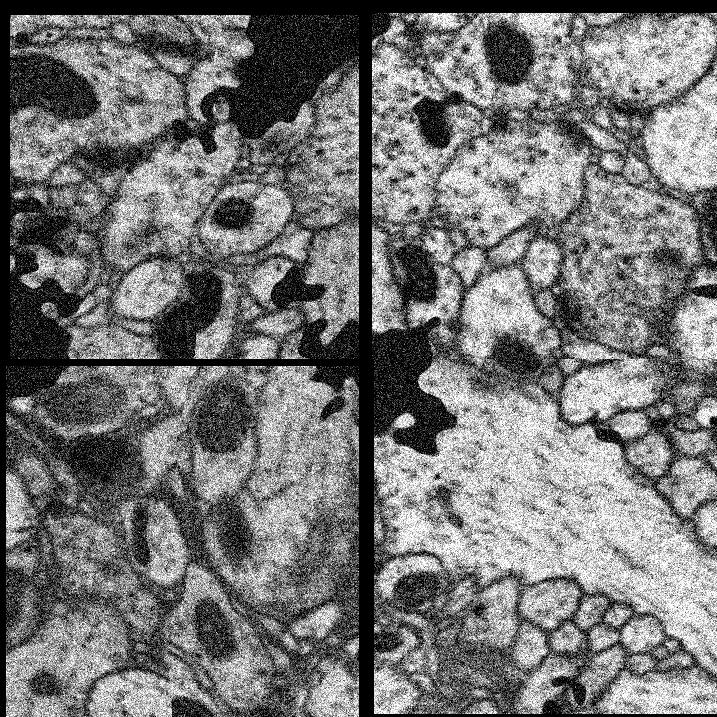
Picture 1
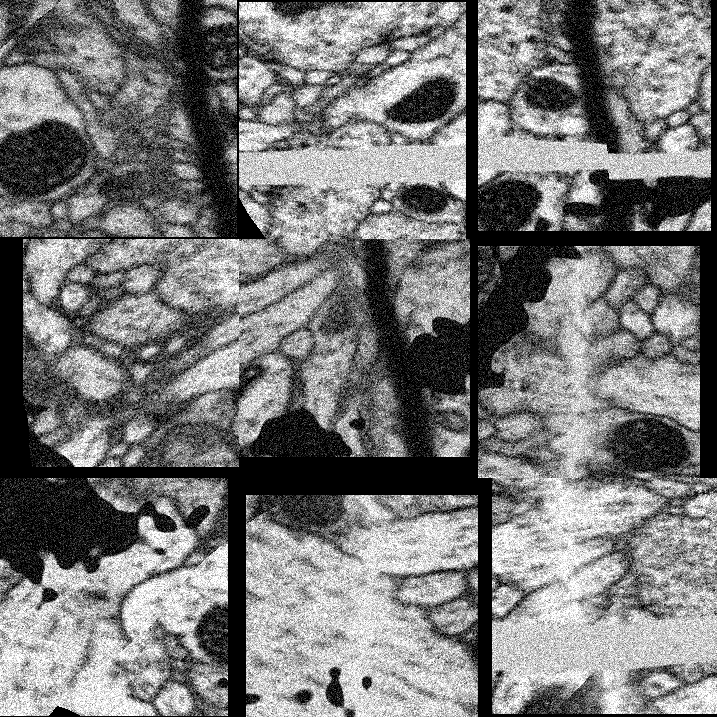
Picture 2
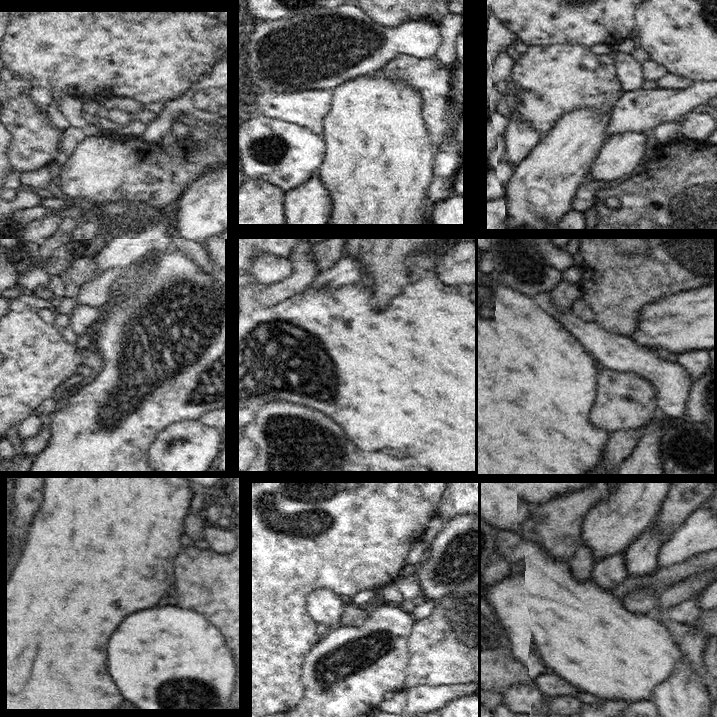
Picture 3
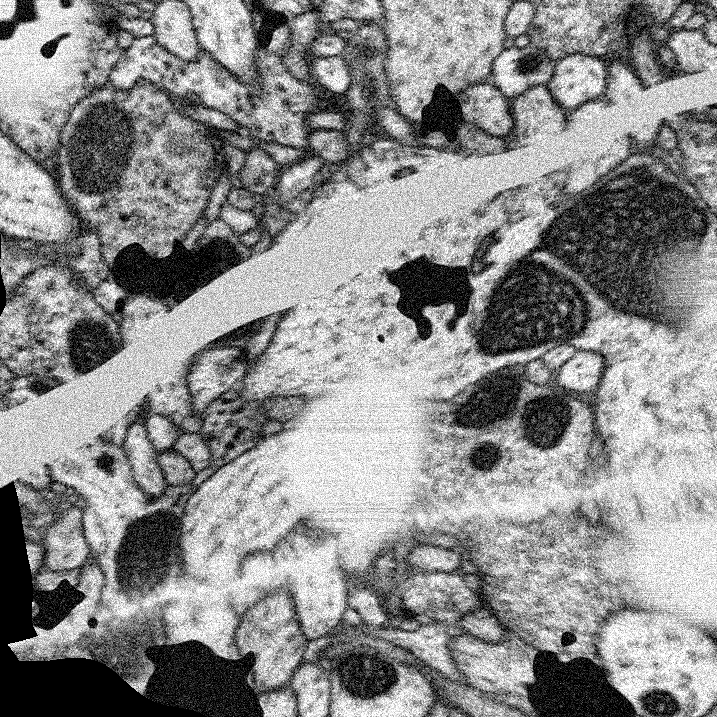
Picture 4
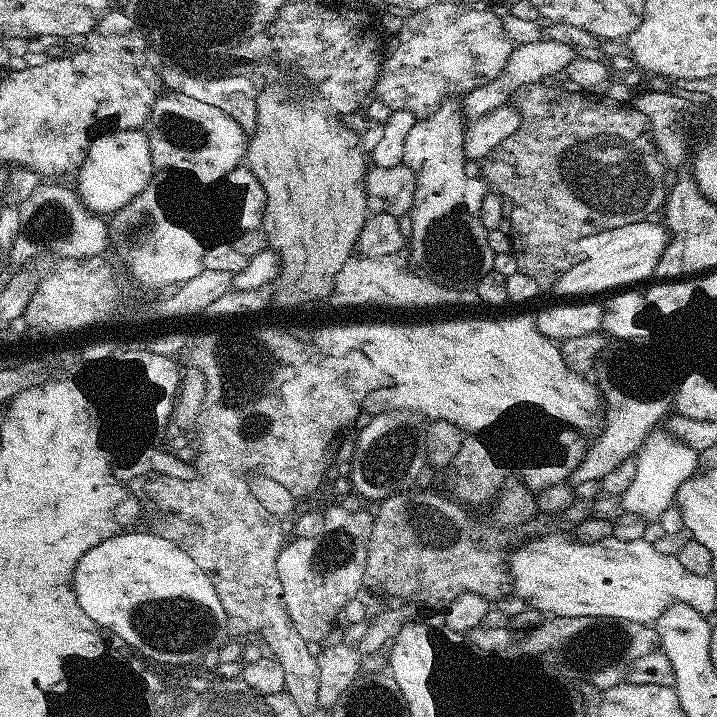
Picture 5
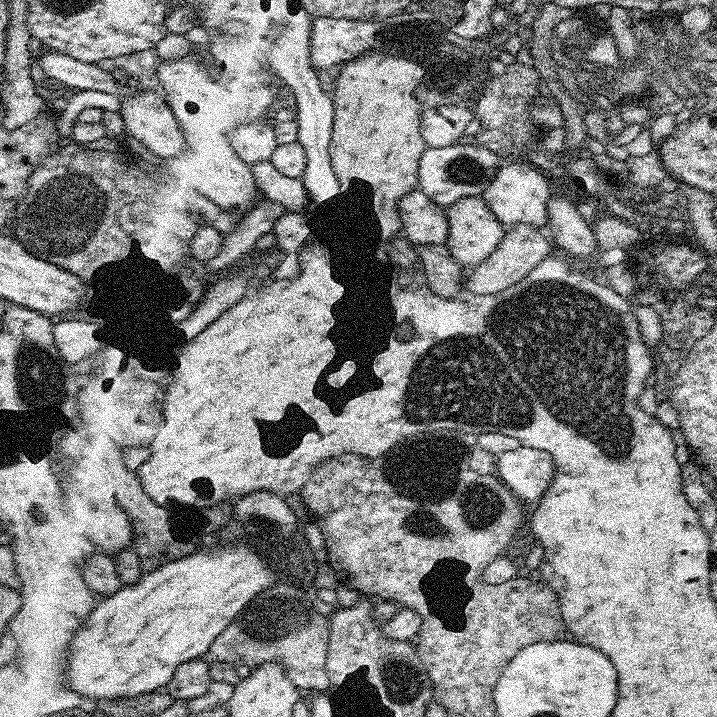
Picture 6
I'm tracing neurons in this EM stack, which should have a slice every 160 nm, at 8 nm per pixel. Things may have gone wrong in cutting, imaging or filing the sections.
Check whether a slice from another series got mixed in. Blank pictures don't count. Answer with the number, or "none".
none

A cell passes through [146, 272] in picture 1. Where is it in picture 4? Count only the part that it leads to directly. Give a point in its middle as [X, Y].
[574, 79]

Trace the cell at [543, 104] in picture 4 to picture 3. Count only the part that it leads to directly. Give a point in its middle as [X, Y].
[256, 215]

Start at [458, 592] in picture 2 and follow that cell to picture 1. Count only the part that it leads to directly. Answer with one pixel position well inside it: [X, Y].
[628, 426]

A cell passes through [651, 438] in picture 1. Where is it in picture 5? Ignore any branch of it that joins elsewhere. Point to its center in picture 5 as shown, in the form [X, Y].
[579, 354]

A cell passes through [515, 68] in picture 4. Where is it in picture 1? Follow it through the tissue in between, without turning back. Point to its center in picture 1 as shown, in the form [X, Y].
[244, 218]

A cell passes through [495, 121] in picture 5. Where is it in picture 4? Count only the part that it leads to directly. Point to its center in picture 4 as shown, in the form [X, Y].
[173, 29]

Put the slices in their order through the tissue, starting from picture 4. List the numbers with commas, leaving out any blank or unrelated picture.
4, 6, 3, 5, 2, 1

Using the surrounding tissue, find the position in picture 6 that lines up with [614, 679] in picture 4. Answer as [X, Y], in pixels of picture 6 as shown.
[508, 714]

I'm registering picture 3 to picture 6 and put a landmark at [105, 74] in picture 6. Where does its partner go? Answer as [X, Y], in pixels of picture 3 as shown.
[691, 91]

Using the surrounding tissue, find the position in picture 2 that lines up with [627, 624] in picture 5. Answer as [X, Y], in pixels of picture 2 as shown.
[673, 425]

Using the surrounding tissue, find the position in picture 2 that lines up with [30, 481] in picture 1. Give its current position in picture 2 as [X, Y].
[127, 394]

